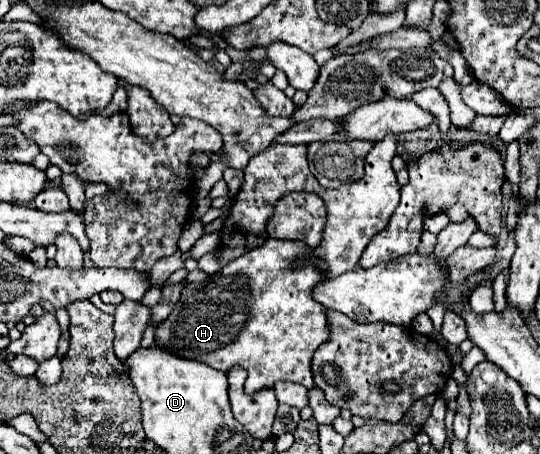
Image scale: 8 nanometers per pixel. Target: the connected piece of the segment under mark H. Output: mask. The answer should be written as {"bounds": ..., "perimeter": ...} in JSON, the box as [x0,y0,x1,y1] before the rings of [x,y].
{"bounds":[155,238,331,394],"perimeter":[[[267,238],[263,246],[259,248],[253,248],[251,252],[231,260],[229,264],[225,264],[221,268],[221,274],[215,272],[211,276],[205,278],[205,282],[193,282],[193,284],[187,284],[183,288],[183,294],[181,294],[181,300],[179,304],[173,308],[173,312],[167,316],[167,320],[157,328],[155,332],[155,340],[165,346],[167,350],[171,352],[177,352],[179,356],[185,356],[185,358],[193,358],[193,360],[199,360],[199,362],[205,362],[209,364],[211,368],[215,370],[227,370],[231,368],[233,364],[241,364],[245,370],[247,370],[247,382],[245,382],[245,392],[247,394],[253,394],[261,388],[271,388],[275,382],[279,380],[289,380],[289,382],[299,382],[303,384],[305,388],[313,388],[313,376],[311,376],[311,358],[315,354],[315,350],[331,336],[331,326],[329,326],[329,320],[327,320],[327,312],[323,308],[323,304],[319,304],[315,298],[313,298],[313,290],[317,284],[321,284],[325,280],[325,270],[321,270],[319,266],[323,264],[323,260],[319,258],[311,258],[311,252],[313,248],[307,248],[307,244],[301,244],[299,240],[275,240],[275,238]]]}

